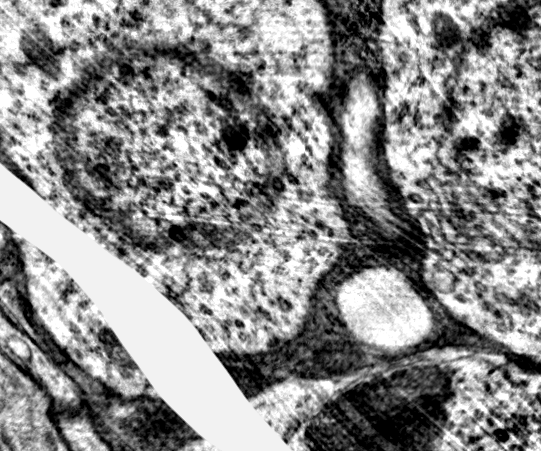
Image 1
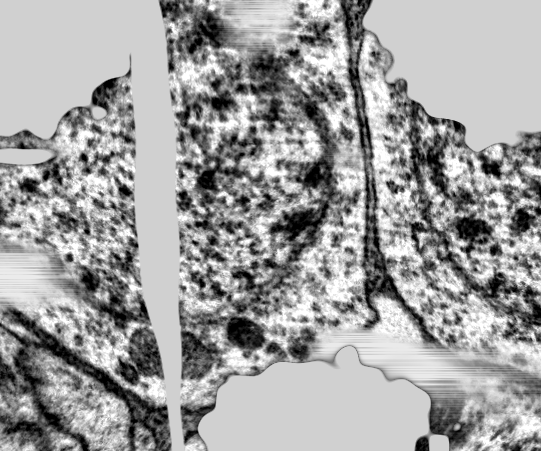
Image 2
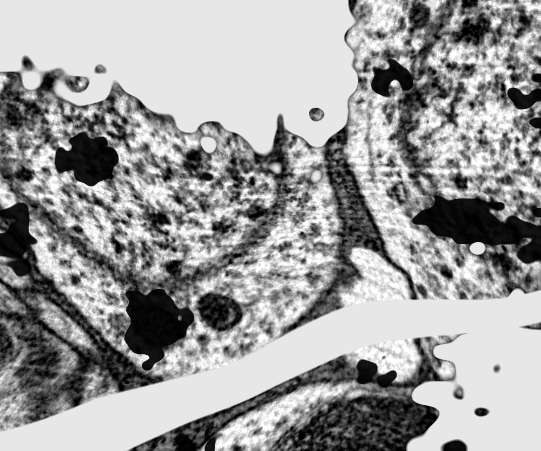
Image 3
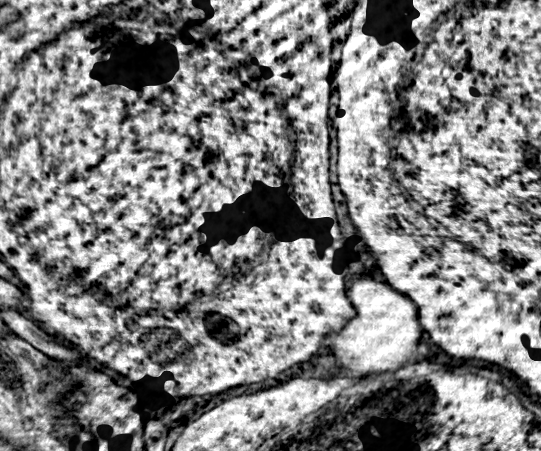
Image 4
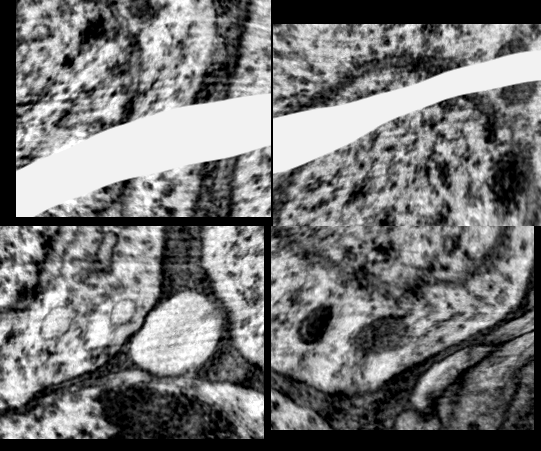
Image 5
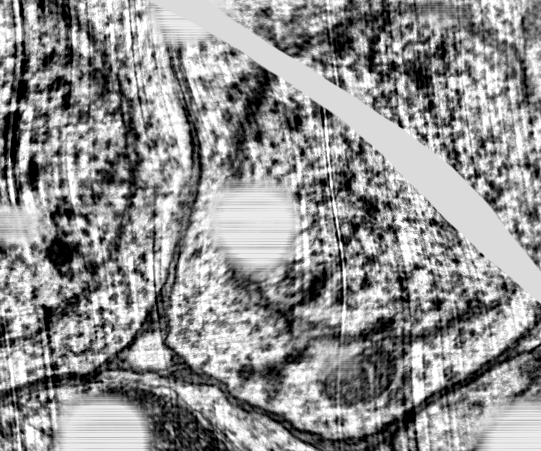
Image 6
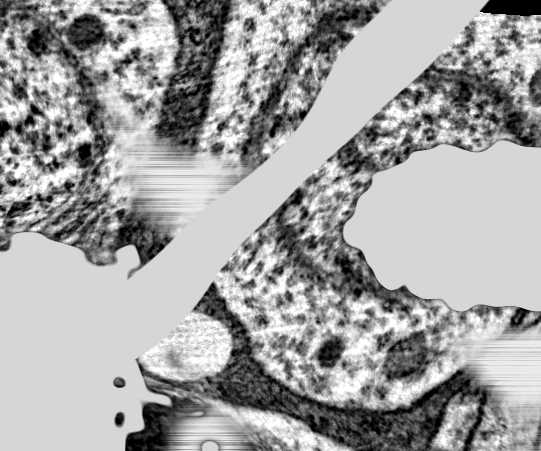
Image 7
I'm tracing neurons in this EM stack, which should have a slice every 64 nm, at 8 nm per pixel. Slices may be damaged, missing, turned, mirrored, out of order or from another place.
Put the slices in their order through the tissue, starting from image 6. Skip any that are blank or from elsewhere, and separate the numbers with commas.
6, 2, 4, 3, 5, 7, 1

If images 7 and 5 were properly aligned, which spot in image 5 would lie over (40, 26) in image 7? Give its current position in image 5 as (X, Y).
(99, 5)

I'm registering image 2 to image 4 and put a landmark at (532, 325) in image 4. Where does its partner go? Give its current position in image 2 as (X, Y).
(529, 340)

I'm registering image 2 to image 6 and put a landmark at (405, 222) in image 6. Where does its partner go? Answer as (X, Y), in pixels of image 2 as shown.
(103, 206)

